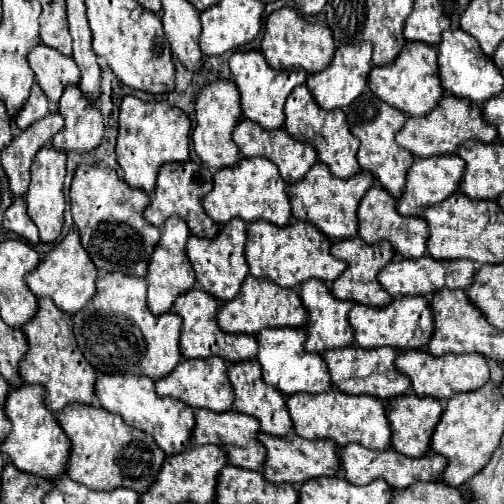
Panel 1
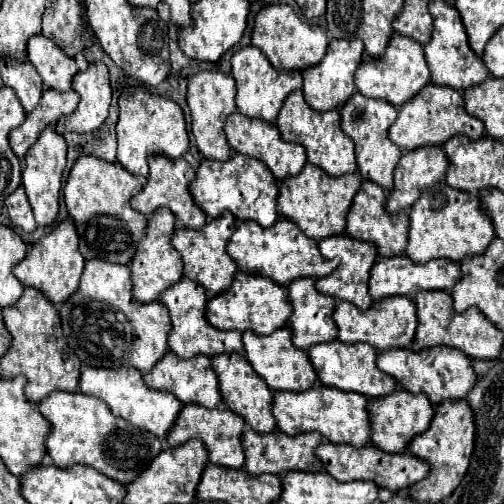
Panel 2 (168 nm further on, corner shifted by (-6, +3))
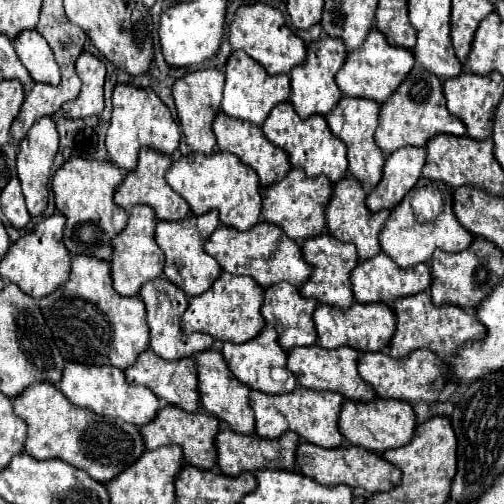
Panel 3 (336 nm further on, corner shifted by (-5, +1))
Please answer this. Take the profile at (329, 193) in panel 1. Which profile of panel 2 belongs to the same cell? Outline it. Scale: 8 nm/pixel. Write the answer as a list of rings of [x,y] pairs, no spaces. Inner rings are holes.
[[[306,163],[302,173],[278,183],[280,189],[278,211],[286,215],[290,221],[294,221],[304,233],[308,233],[308,237],[314,237],[316,241],[340,235],[346,231],[346,217],[360,185],[362,185],[362,175],[358,171],[342,177],[330,177],[318,165]]]

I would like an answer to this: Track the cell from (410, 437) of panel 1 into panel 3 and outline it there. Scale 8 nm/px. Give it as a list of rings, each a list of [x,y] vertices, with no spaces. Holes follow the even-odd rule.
[[[345,399],[339,413],[339,431],[351,443],[365,447],[373,453],[383,453],[387,449],[403,447],[411,441],[415,431],[415,413],[409,403],[397,399],[373,399],[373,401],[351,401]]]

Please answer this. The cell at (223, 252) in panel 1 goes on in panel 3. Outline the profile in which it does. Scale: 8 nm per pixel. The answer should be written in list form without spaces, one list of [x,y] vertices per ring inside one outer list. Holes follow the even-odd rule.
[[[207,211],[203,215],[189,215],[181,221],[159,221],[155,227],[155,241],[165,255],[163,275],[173,285],[183,289],[187,293],[187,297],[195,297],[195,295],[201,295],[203,291],[207,291],[221,273],[219,263],[215,263],[215,259],[211,259],[203,251],[203,243],[207,241],[207,235],[211,235],[211,231],[215,231],[215,227],[219,227],[217,211]]]

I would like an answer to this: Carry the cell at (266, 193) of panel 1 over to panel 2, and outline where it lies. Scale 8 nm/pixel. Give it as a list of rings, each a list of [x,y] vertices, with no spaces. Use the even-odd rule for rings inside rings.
[[[234,153],[228,161],[204,159],[196,171],[196,179],[190,185],[196,205],[212,219],[220,217],[224,211],[232,211],[238,221],[260,221],[260,225],[274,225],[278,215],[278,183],[270,169],[248,155]]]

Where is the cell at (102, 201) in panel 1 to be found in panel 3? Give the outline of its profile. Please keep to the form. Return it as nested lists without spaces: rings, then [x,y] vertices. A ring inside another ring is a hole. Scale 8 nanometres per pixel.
[[[69,159],[53,175],[51,189],[55,195],[55,207],[65,215],[63,243],[71,255],[95,255],[97,259],[109,261],[111,239],[123,229],[127,221],[125,209],[113,201],[115,187],[123,181],[123,173],[111,161],[91,161],[91,159]]]

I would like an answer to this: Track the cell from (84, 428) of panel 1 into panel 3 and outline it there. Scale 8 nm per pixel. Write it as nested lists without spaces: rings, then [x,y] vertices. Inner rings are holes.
[[[33,383],[13,399],[13,413],[27,423],[25,453],[35,459],[63,459],[73,467],[87,471],[99,483],[105,483],[125,471],[145,451],[135,425],[95,415],[63,399],[63,393],[49,383]]]

